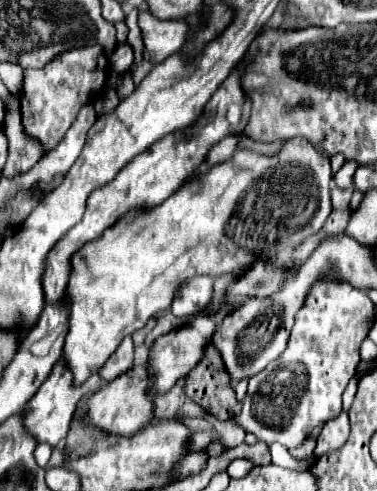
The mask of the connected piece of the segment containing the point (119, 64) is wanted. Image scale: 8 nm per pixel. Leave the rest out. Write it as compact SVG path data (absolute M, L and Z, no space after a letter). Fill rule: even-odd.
M120 42L114 48L110 60L112 60L112 64L114 64L114 68L118 72L126 72L130 68L130 64L132 64L132 48L130 48L130 44L128 42Z

